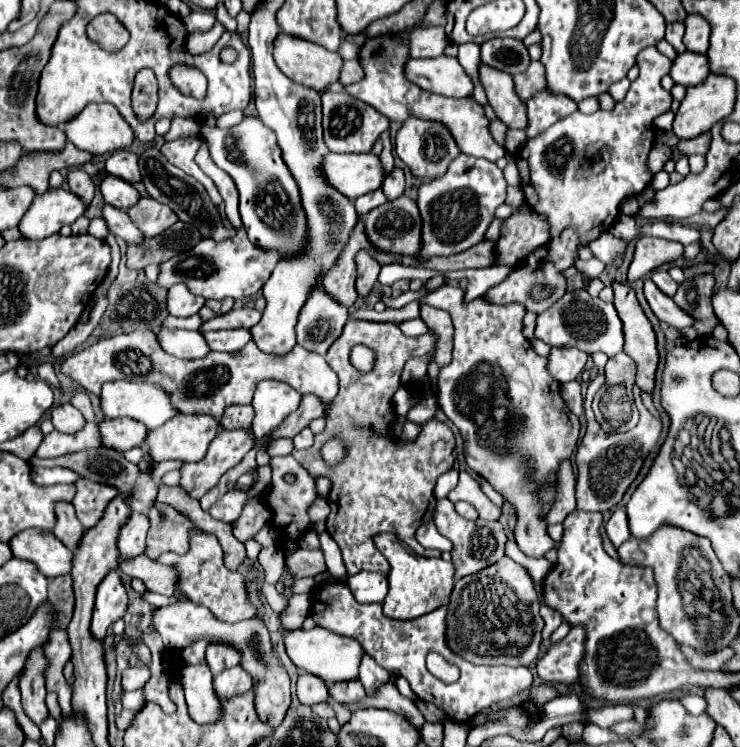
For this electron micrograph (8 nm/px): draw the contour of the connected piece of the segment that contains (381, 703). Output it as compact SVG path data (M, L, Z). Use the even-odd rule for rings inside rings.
M386 683L378 689L378 695L374 697L364 697L360 703L354 703L354 705L346 705L350 711L356 711L356 709L362 709L362 707L376 707L376 709L388 709L388 711L394 711L398 715L402 715L404 719L408 719L408 723L412 723L418 731L420 727L424 725L424 715L418 711L418 707L404 699L396 685L394 683Z

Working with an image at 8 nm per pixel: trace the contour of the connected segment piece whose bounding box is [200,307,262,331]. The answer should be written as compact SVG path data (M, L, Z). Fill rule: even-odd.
M242 307L242 309L232 309L226 315L214 317L210 321L206 321L202 325L200 331L216 331L216 329L234 329L234 327L242 327L242 329L250 329L260 321L260 311L250 309L250 307Z

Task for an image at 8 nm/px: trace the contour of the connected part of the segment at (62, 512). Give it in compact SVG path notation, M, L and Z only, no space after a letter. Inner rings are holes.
M58 503L56 505L56 515L58 515L58 523L54 527L54 535L66 547L72 547L72 551L76 551L76 547L80 543L80 535L84 535L86 527L76 519L74 507L70 503Z

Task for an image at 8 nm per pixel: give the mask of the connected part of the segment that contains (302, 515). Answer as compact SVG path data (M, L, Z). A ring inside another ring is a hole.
M292 455L280 458L271 458L272 467L272 487L268 491L266 503L274 511L274 527L278 531L280 547L284 551L296 551L300 547L300 537L310 529L310 519L306 515L308 505L316 499L316 487L314 487L314 477L308 475L308 471L302 467ZM285 475L294 475L294 483L288 483Z

